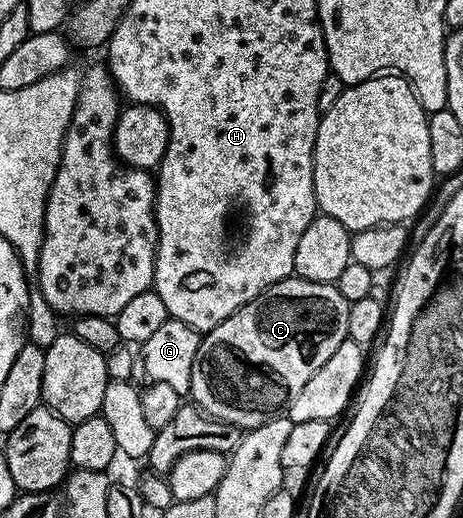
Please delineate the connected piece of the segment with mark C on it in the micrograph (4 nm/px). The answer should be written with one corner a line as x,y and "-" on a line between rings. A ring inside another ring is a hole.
290,276
271,284
255,300
240,306
214,330
208,331
199,344
195,364
191,368
188,397
205,414
235,424
242,431
253,430
259,424
288,411
289,406
303,392
307,380
331,360
335,348
347,341
347,312
349,301
337,291
332,282
312,282

